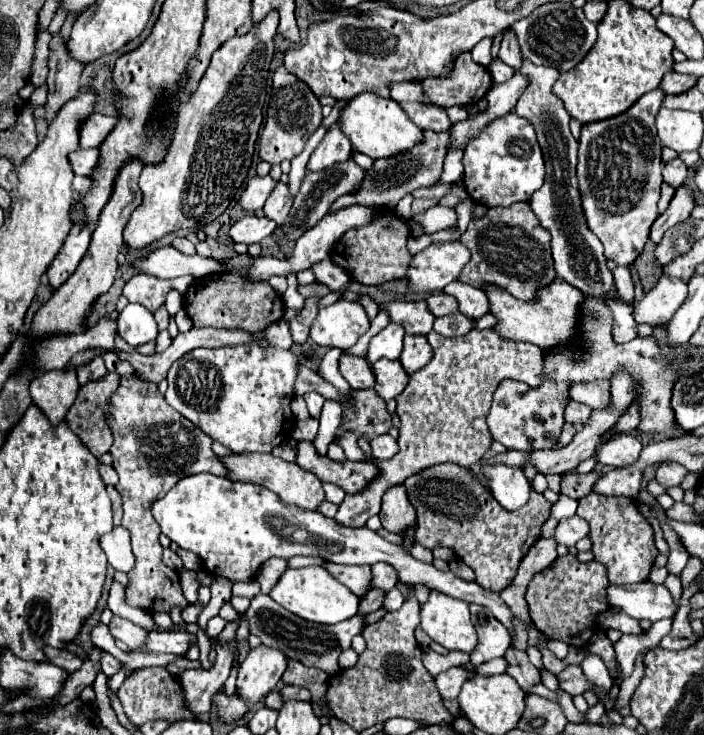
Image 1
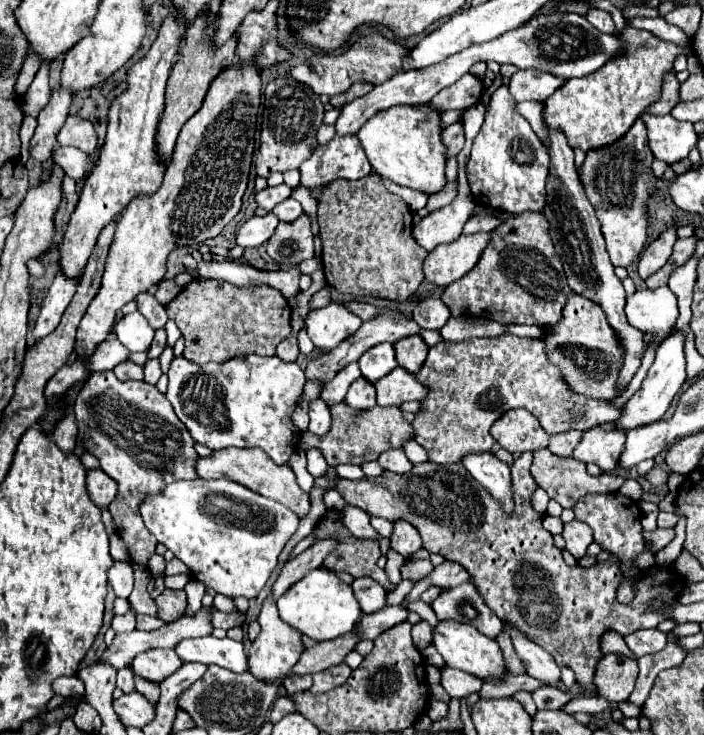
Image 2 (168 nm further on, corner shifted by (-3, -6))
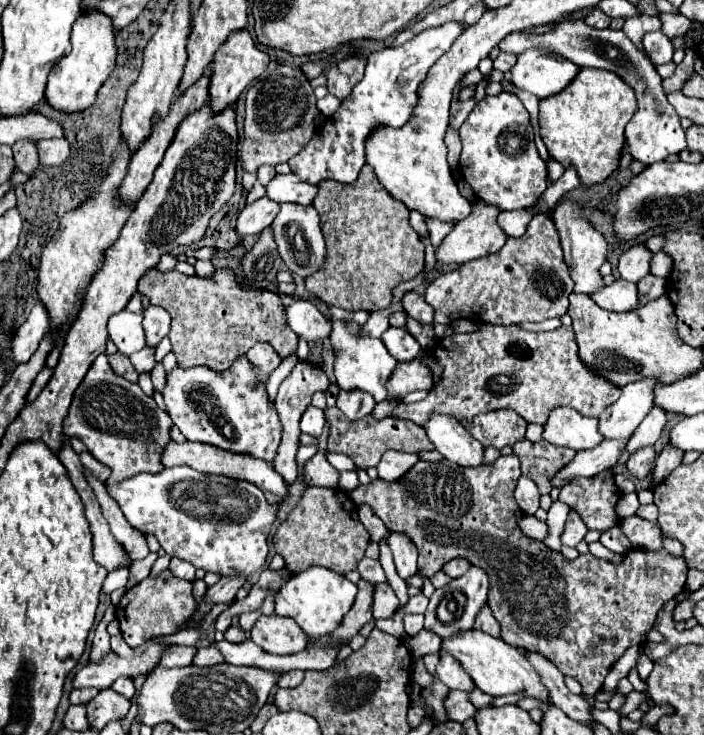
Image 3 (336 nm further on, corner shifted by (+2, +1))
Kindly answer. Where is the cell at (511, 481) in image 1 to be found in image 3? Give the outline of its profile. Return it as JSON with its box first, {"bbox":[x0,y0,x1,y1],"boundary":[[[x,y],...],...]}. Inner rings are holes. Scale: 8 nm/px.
{"bbox":[423,415,483,467],"boundary":[[[431,415],[423,425],[429,439],[435,443],[435,449],[449,461],[461,467],[479,467],[483,465],[483,447],[469,435],[469,431],[449,415]]]}

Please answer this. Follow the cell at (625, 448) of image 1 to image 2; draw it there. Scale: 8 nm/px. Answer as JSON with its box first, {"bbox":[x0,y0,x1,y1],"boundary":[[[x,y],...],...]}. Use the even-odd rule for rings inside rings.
{"bbox":[572,428,626,472],"boundary":[[[590,428],[582,434],[572,456],[582,462],[594,462],[602,472],[612,472],[618,468],[618,452],[622,452],[624,438],[626,434],[620,430]]]}

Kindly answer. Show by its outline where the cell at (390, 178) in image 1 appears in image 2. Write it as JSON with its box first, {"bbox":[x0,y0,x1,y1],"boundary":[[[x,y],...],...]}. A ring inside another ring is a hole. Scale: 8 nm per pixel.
{"bbox":[444,122,464,156],"boundary":[[[454,122],[444,128],[444,144],[448,148],[448,156],[456,156],[464,148],[464,128],[462,122]]]}

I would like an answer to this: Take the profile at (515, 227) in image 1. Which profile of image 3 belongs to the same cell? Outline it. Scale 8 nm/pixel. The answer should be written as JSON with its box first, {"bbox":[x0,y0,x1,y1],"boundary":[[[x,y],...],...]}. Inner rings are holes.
{"bbox":[425,213,573,325],"boundary":[[[537,213],[521,237],[507,237],[499,253],[485,255],[439,275],[427,287],[425,299],[435,309],[435,323],[447,325],[455,319],[477,319],[495,325],[515,325],[565,315],[571,291],[573,279],[563,261],[553,219],[547,213]]]}

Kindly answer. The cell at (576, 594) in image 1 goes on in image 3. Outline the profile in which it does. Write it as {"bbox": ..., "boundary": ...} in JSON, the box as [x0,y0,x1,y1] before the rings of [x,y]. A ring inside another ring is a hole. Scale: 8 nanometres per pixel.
{"bbox":[349,455,687,699],"boundary":[[[517,455],[499,457],[491,465],[473,469],[457,467],[457,463],[449,463],[447,459],[437,463],[417,461],[405,473],[405,479],[385,483],[385,479],[377,477],[367,485],[355,487],[349,495],[359,507],[369,505],[391,531],[403,531],[411,537],[419,549],[419,569],[423,569],[427,577],[437,573],[443,563],[455,557],[463,557],[471,565],[481,567],[491,583],[487,605],[501,623],[501,639],[511,647],[543,653],[563,675],[577,679],[583,687],[583,695],[591,699],[601,689],[613,663],[631,645],[645,643],[645,633],[653,629],[657,611],[685,589],[687,565],[683,557],[673,557],[665,549],[633,549],[625,553],[619,565],[597,559],[591,553],[579,555],[575,561],[567,561],[561,553],[551,551],[543,541],[535,541],[521,531],[519,521],[523,511],[513,499],[519,477],[521,471]]]}

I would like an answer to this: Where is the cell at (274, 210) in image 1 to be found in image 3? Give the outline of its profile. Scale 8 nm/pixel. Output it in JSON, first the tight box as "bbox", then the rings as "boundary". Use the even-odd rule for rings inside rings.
{"bbox":[273,203,325,277],"boundary":[[[281,203],[281,209],[273,221],[273,233],[277,239],[277,247],[281,253],[281,259],[285,261],[287,269],[295,275],[309,277],[313,275],[323,259],[325,259],[325,241],[319,229],[319,215],[313,205],[297,205],[297,203]]]}

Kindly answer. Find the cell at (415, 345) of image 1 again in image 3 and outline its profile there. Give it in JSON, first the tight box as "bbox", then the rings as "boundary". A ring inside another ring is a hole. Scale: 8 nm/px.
{"bbox":[381,327,421,361],"boundary":[[[389,327],[381,335],[381,341],[391,351],[391,355],[399,361],[417,359],[419,353],[421,353],[421,345],[417,343],[417,339],[405,327]]]}

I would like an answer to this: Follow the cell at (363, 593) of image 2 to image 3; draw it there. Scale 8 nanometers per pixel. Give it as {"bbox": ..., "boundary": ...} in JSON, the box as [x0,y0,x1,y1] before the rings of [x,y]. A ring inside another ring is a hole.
{"bbox":[373,583,399,619],"boundary":[[[387,583],[373,585],[373,617],[375,619],[391,617],[397,611],[397,605],[399,605],[399,599]]]}

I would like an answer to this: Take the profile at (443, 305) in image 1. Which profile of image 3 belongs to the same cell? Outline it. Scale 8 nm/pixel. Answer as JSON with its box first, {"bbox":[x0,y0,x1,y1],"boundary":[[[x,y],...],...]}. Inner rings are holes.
{"bbox":[403,291,433,325],"boundary":[[[415,291],[403,295],[403,309],[419,323],[427,323],[427,325],[433,323],[433,307],[429,307],[429,303],[425,303],[425,299]]]}

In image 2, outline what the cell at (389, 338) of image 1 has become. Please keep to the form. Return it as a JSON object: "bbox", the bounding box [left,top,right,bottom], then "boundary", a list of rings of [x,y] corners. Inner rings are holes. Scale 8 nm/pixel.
{"bbox":[358,342,398,384],"boundary":[[[386,342],[386,344],[378,344],[366,350],[358,358],[358,366],[360,366],[362,378],[366,378],[370,384],[376,384],[380,378],[390,374],[398,366],[396,356],[394,356],[394,346]]]}

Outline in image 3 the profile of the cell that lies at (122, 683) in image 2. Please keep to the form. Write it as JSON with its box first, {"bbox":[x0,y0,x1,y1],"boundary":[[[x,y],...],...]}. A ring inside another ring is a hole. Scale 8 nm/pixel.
{"bbox":[111,677,135,699],"boundary":[[[121,677],[121,679],[117,679],[115,683],[113,683],[113,687],[111,687],[113,691],[117,691],[117,693],[121,693],[121,695],[125,695],[127,699],[131,699],[133,697],[133,693],[135,693],[135,687],[133,687],[133,679],[129,679],[129,677]]]}

